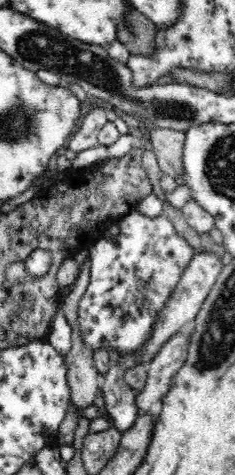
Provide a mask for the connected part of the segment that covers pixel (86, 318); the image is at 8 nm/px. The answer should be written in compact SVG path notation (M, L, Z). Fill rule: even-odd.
M135 211L121 218L118 225L120 232L115 245L111 238L100 236L88 250L91 259L90 281L79 302L78 321L86 343L94 352L98 347L109 350L116 346L121 355L128 351L135 353L149 335L155 312L164 304L187 262L194 256L194 248L178 236L165 214L150 219Z

